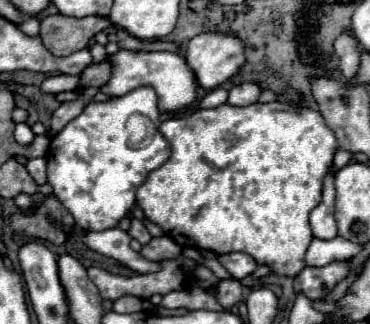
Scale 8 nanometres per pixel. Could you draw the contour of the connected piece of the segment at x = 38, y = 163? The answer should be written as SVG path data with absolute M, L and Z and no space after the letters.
M33 158L33 160L31 160L31 178L33 178L39 186L47 182L45 166L47 166L47 160L45 160L45 158Z

